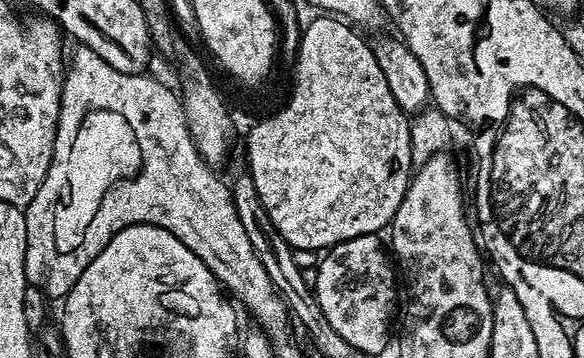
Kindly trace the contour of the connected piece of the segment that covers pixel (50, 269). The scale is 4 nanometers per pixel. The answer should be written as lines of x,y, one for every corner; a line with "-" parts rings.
82,45
76,46
74,49
76,51
72,55
70,52
69,62
65,67
63,92
59,102
59,120
55,126
55,148
53,149
51,164
47,169
47,176
41,185
41,189
37,189
33,201
25,209
27,252
25,253
23,268
27,274
28,284
42,288
45,296
50,297
52,300
53,298
56,301
62,300
73,289
77,277
81,277
81,273
87,268
89,261
93,261
93,257
97,257
97,253
101,249
105,249
105,245
109,245
111,238
117,232
138,223
148,223
173,233
173,237
177,237
189,249
193,249
193,253
197,253
197,257
201,257
201,261
205,261
205,265
210,268
216,266
215,259
254,260
254,249
249,243
244,226
241,225
241,218
237,217
237,209
234,208
234,201
231,199
231,188
224,180
222,183
215,176
218,174
208,167
205,160
199,156
199,151
195,147
194,141
191,140
190,131
186,125
186,117
180,103
180,96
175,91
174,93
171,92
161,80
150,79
150,74
130,75
129,73
123,73
113,69
113,65
109,65
101,57
97,57
97,53
93,53
93,49

